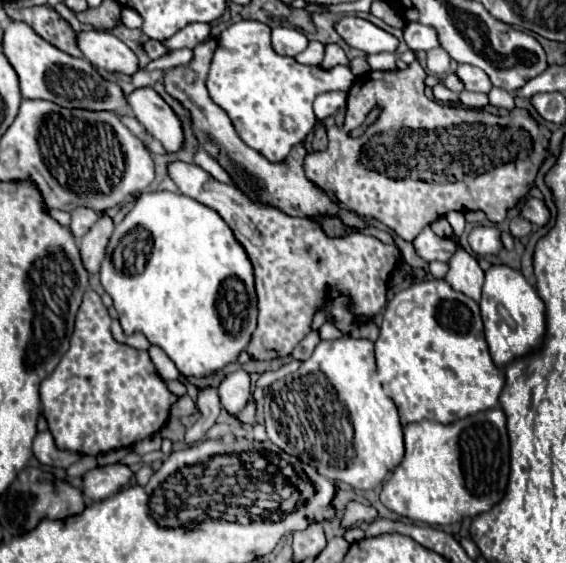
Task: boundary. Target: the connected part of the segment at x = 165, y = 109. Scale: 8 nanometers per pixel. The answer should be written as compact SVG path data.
M153 88L135 90L127 96L127 102L135 118L153 138L157 138L165 146L167 152L179 152L183 148L185 138L181 120Z

